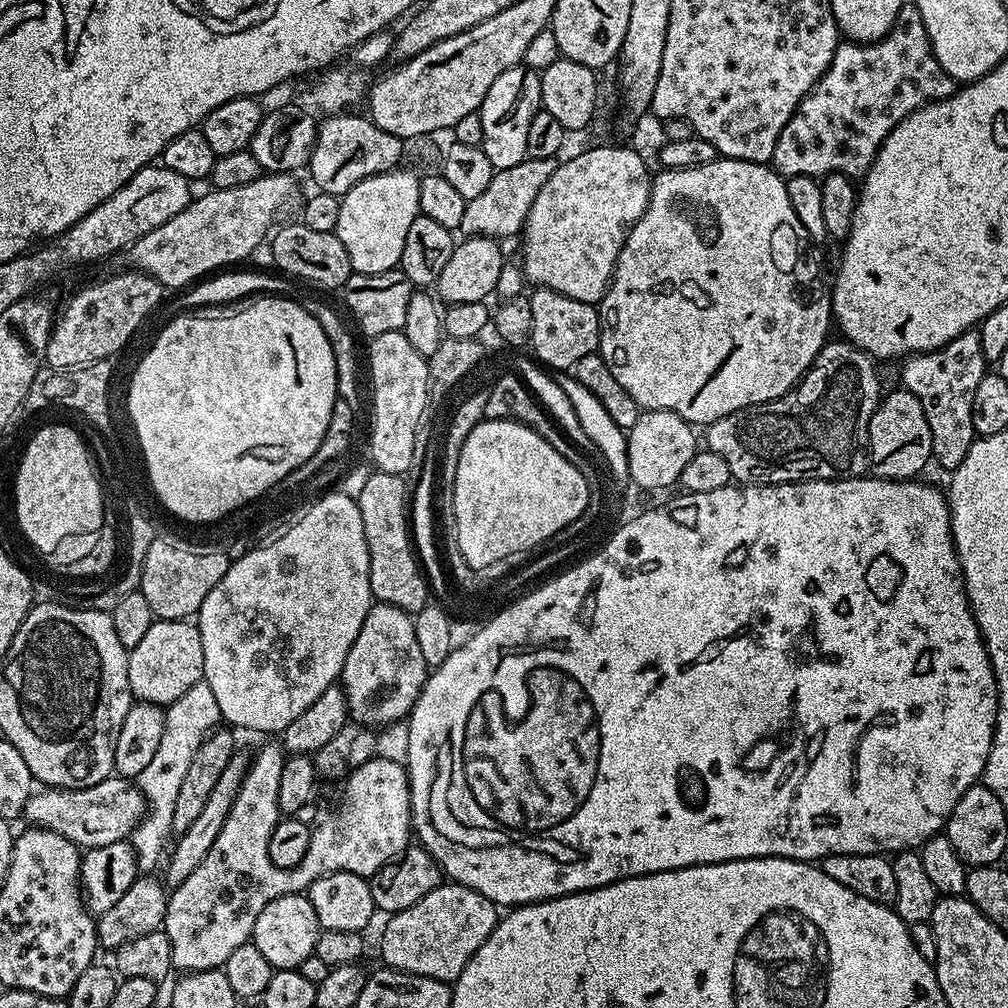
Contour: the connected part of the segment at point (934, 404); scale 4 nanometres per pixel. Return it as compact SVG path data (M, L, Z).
M976 330L964 332L954 338L944 348L935 352L917 352L903 361L904 369L900 372L903 391L914 394L922 402L922 410L926 414L926 422L930 426L932 439L932 460L940 463L947 470L954 470L966 458L966 450L970 450L973 440L977 439L972 421L974 406L974 390L978 390L978 382L986 375L986 361L982 354L980 333Z

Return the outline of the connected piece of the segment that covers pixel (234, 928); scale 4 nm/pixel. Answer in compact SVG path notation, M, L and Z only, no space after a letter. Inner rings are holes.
M373 756L357 771L349 771L346 776L344 801L340 809L325 824L317 823L312 828L310 846L298 866L279 868L270 862L270 854L260 844L260 828L236 828L244 824L244 796L234 798L234 806L218 834L210 854L202 858L198 870L186 878L177 888L171 889L168 898L168 909L162 931L170 938L172 967L177 973L205 972L211 968L223 969L226 958L234 954L238 946L249 943L258 914L274 898L295 896L307 893L310 885L318 878L335 872L349 872L365 878L371 878L386 862L396 859L413 839L412 807L410 806L410 786L408 770L401 761L387 761L386 758Z

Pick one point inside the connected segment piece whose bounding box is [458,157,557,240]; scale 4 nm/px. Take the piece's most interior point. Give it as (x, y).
(499, 211)

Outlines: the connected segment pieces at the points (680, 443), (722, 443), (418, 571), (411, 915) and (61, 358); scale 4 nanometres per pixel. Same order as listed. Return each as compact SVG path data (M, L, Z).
M663 410L641 411L638 422L627 433L629 474L642 487L668 487L679 481L686 462L698 450L693 425L678 414Z
M837 338L831 342L825 343L824 349L814 358L812 367L804 373L799 384L793 391L788 392L785 396L780 396L777 400L771 400L765 404L755 404L749 408L742 410L734 410L730 414L726 414L722 418L718 418L714 423L707 425L708 444L707 451L714 454L722 454L722 458L726 458L726 466L730 466L730 474L733 481L739 482L741 485L750 484L790 484L797 480L838 480L841 478L860 478L869 471L870 461L868 459L868 427L870 426L870 418L874 414L876 405L882 399L882 391L880 392L880 380L876 377L876 368L873 357L863 352L861 348L855 348L854 345L845 342L843 339Z
M379 470L366 478L362 494L354 497L362 514L366 546L370 558L370 590L381 604L389 604L415 614L430 603L430 585L418 563L410 531L410 487L404 476Z
M441 883L426 898L414 902L414 906L387 917L388 925L380 936L380 956L384 959L381 961L400 972L454 982L478 946L490 938L497 919L497 905L480 892L461 884Z
M127 270L128 272L116 272L97 284L88 284L68 305L64 313L59 313L58 319L52 326L52 337L48 343L48 355L46 362L50 366L84 366L93 363L98 359L104 359L107 355L113 354L114 348L119 348L124 343L125 336L128 336L136 321L145 323L148 315L160 304L160 292L162 285L153 276L148 276L139 270Z

